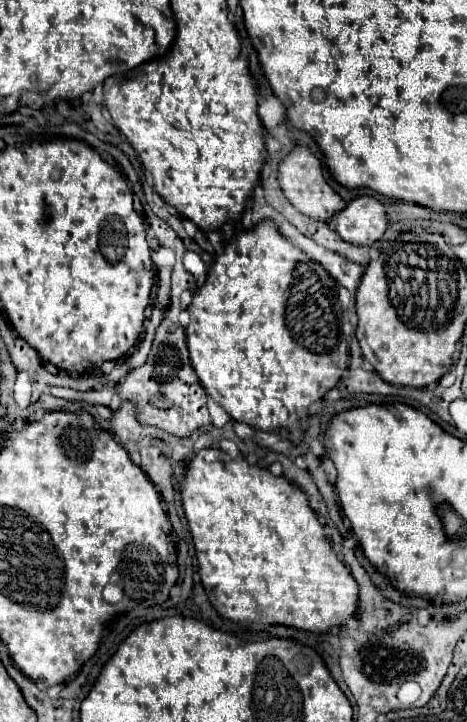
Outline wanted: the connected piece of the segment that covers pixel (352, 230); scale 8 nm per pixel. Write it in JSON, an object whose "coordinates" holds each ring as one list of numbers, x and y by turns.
{"coordinates":[[358,196,334,214,330,226,346,242,372,244,380,240,386,230,386,210,376,198]]}

